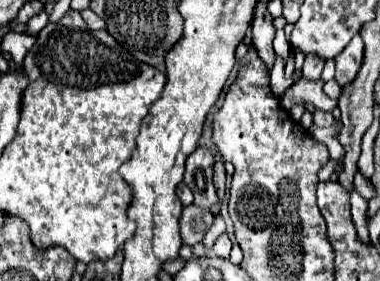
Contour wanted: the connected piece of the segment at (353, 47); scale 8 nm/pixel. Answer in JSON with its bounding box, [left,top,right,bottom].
[336,35,364,85]

